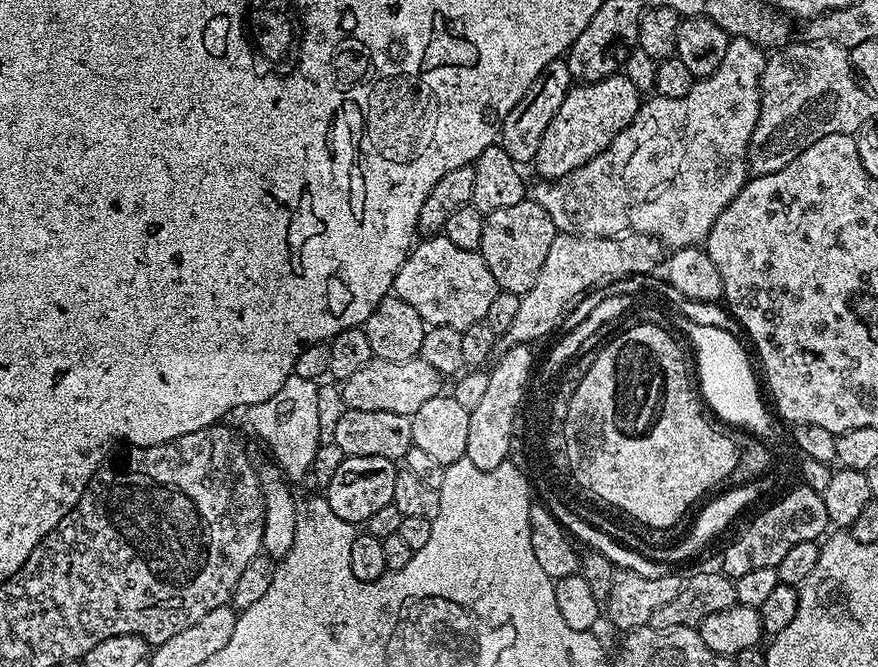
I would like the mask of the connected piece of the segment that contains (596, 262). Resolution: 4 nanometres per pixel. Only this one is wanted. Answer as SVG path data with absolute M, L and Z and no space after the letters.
M557 234L554 242L550 242L550 250L546 253L546 262L542 262L542 270L538 274L538 282L530 286L530 290L520 296L518 314L514 314L514 322L507 332L503 333L502 340L505 345L527 344L532 340L540 340L548 336L556 328L556 315L563 310L564 304L579 298L583 292L591 288L604 288L607 284L616 284L619 280L627 281L637 274L651 273L651 268L657 264L662 256L662 245L659 240L650 236L624 234L619 238L615 236L577 236L575 234Z

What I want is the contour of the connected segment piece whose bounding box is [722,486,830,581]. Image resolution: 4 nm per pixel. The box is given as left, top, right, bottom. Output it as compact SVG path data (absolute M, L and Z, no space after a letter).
M799 486L792 488L777 504L772 504L740 537L724 552L722 571L733 581L742 578L742 574L750 574L750 570L775 568L782 562L786 550L798 546L798 542L819 541L829 531L826 502L823 495L813 488Z

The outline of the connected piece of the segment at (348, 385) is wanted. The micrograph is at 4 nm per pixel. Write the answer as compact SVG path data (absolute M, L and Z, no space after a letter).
M373 358L362 370L350 374L350 378L339 385L345 409L386 410L390 414L410 416L417 412L430 398L441 395L440 372L422 359L406 362L386 362Z

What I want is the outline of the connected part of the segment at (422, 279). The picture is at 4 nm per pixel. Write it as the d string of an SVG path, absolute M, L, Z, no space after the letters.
M443 234L421 239L413 247L406 262L402 262L394 285L395 295L410 302L425 325L461 330L481 323L487 317L497 291L494 274L490 274L490 266L486 266L479 251L462 250L462 246L454 246L454 242Z

